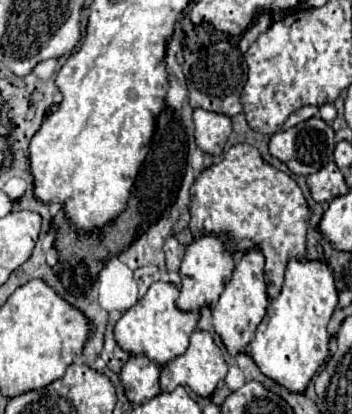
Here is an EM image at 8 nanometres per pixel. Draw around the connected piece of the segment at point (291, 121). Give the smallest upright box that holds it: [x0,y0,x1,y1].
[282,105,320,129]

